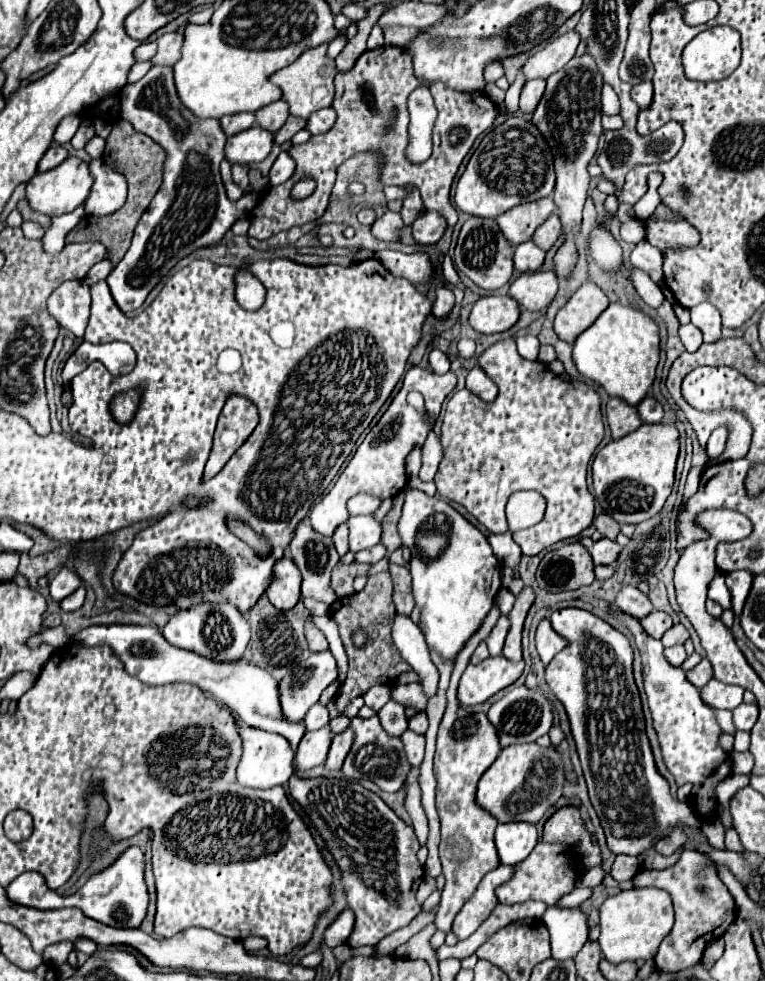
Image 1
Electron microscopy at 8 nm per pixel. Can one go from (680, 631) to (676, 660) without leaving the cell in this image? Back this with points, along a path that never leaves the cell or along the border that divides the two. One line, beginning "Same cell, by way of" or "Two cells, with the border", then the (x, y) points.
Two cells, with the border (664, 648), (670, 648), (671, 646), (676, 645), (684, 645)

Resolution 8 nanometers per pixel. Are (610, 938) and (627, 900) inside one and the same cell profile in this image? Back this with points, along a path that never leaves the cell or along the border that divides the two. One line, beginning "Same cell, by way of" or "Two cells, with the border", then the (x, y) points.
Same cell, by way of (620, 919)

